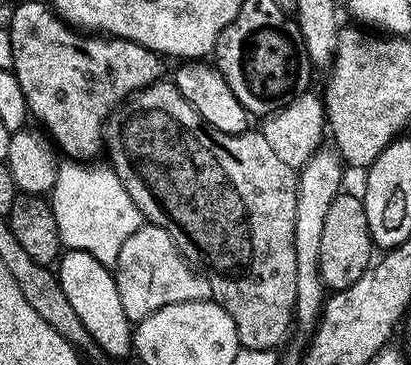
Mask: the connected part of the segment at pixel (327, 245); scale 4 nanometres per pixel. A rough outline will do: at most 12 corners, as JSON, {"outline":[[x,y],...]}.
{"outline":[[339,192],[320,238],[327,290],[352,287],[376,246],[364,203]]}

